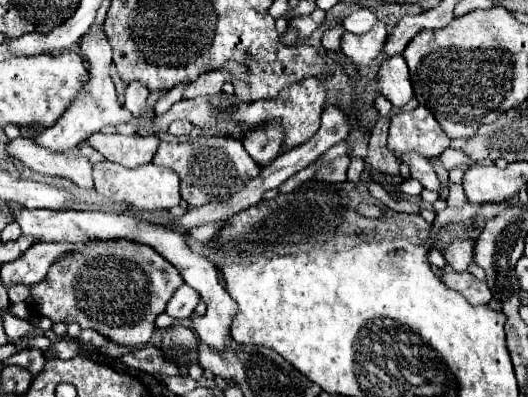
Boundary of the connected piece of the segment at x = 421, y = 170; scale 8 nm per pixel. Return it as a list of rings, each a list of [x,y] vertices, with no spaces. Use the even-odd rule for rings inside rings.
[[[409,152],[409,154],[401,156],[401,162],[409,164],[411,176],[415,180],[419,180],[423,184],[423,188],[439,192],[439,188],[441,188],[439,176],[435,174],[435,170],[433,170],[433,166],[431,166],[431,162],[427,158],[421,158],[417,152]]]

